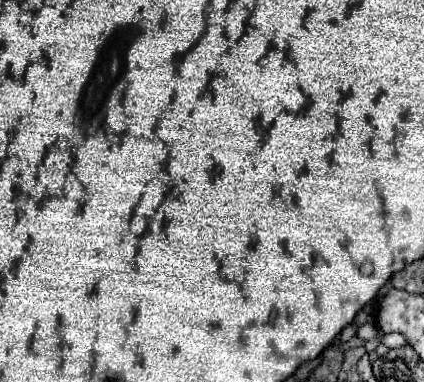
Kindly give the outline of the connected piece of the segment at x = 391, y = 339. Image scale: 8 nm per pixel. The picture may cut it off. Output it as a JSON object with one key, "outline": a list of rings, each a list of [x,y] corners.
{"outline":[[[388,333],[388,335],[384,335],[384,337],[382,337],[382,343],[384,343],[384,345],[388,345],[390,349],[400,349],[400,347],[408,345],[406,337],[404,337],[404,335],[400,335],[400,333]]]}

